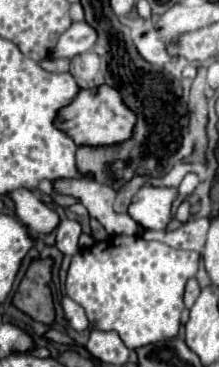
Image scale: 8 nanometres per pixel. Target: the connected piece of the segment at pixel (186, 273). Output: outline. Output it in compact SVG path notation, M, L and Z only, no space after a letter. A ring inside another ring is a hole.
M114 235L72 257L66 293L84 307L90 327L116 331L128 349L136 349L176 337L184 309L184 285L194 277L198 261L200 255L196 251L180 251L160 241Z

